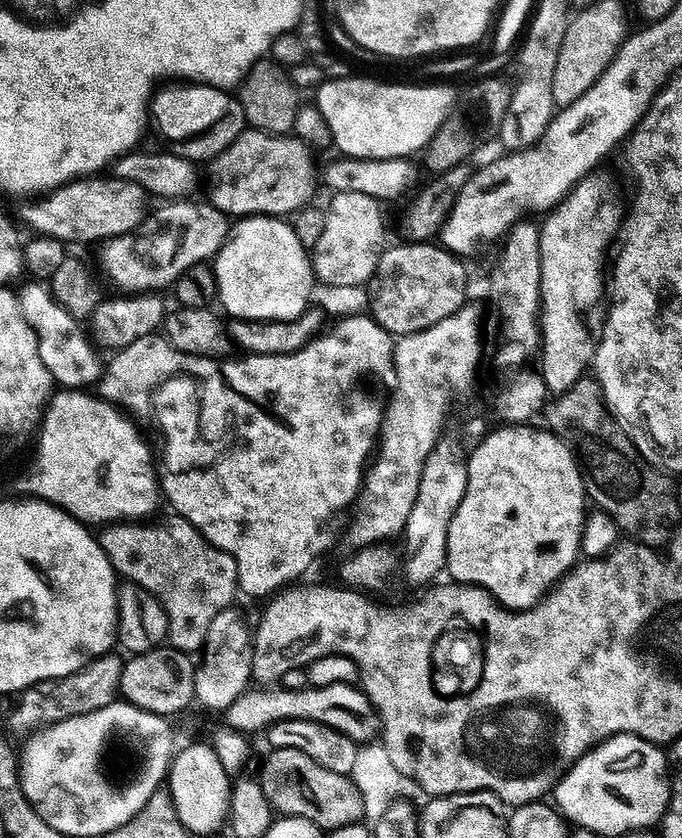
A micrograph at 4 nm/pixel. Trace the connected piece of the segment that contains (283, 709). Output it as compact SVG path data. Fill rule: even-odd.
M335 684L317 688L252 686L234 699L233 704L227 708L226 717L228 717L227 727L233 732L243 734L263 733L271 724L277 724L283 720L309 720L325 724L357 742L368 740L371 736L373 739L378 732L376 712L372 709L368 697L356 684Z

